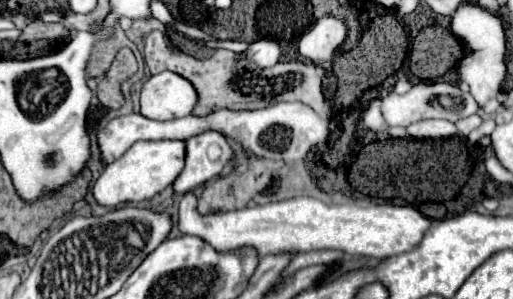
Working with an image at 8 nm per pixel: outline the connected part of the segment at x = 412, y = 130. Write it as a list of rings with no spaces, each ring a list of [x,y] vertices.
[[[448,120],[416,122],[416,124],[410,124],[406,130],[412,138],[452,138],[456,134],[456,126]]]

